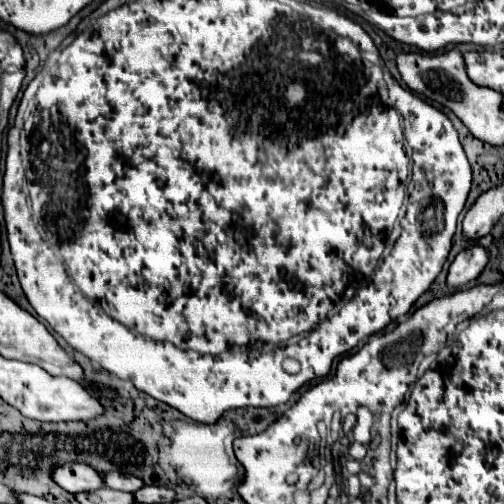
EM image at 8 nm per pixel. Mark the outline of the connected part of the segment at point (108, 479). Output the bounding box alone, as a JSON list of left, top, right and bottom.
[104,472,144,492]

